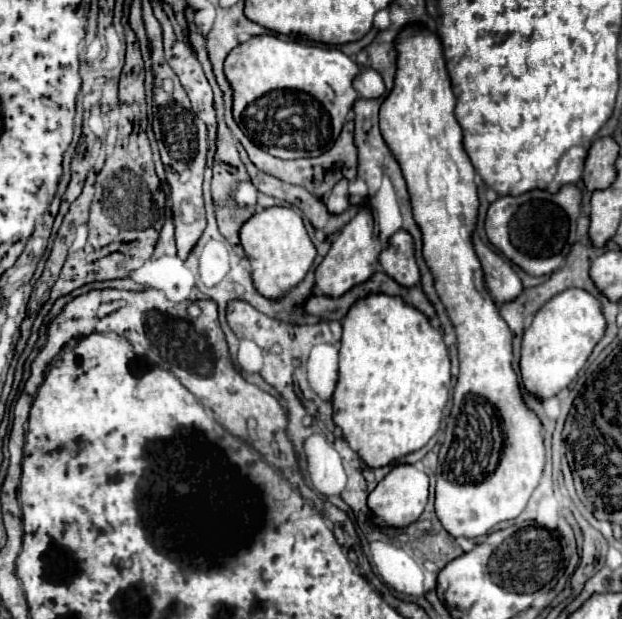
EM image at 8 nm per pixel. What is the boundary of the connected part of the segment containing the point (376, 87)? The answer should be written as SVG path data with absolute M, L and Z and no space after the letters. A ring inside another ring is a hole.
M363 69L355 77L353 87L357 89L359 97L363 97L363 99L377 99L377 97L385 95L385 83L383 83L381 75L373 69Z

